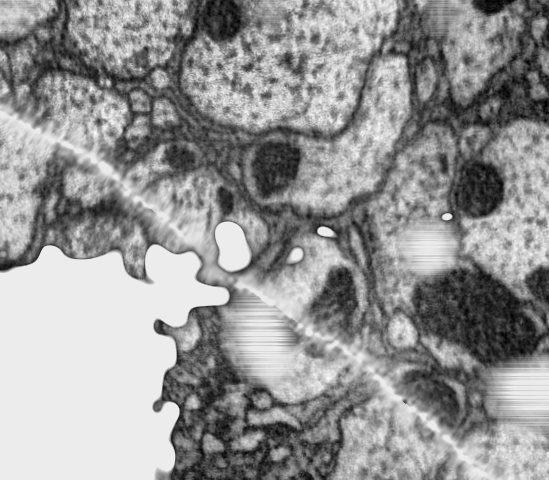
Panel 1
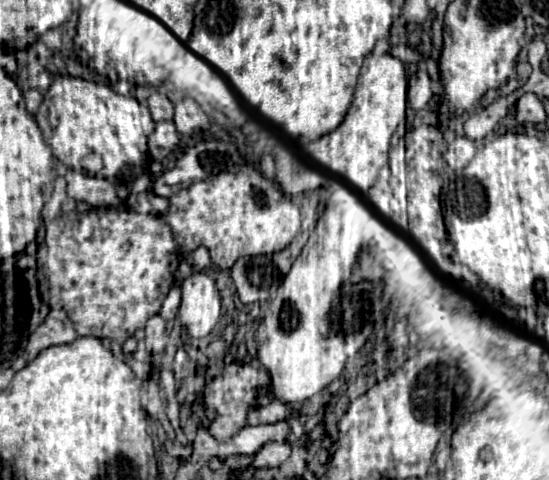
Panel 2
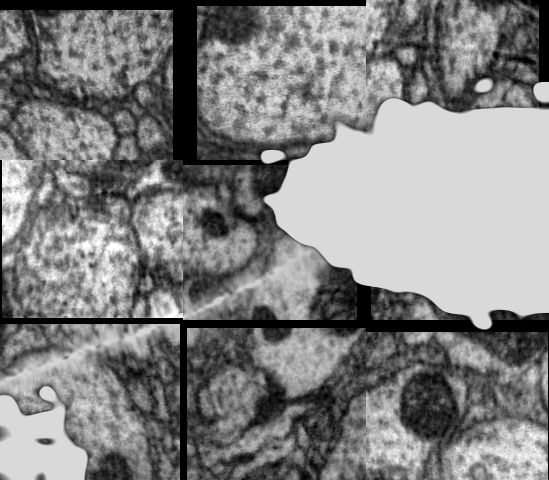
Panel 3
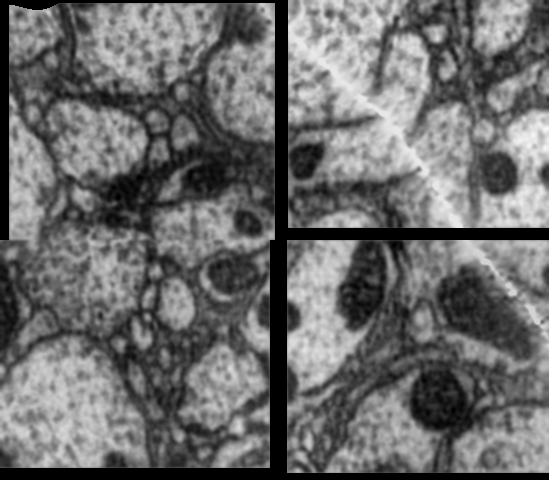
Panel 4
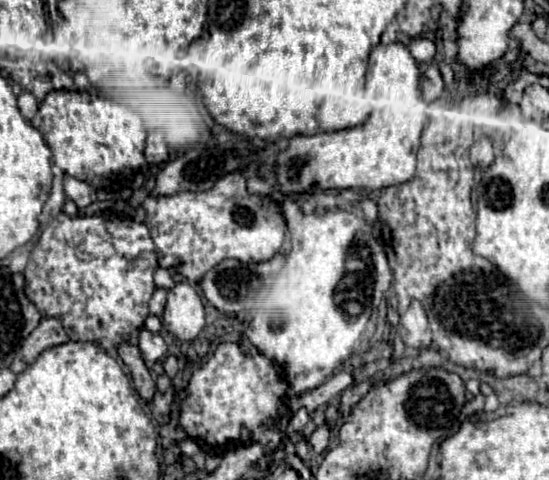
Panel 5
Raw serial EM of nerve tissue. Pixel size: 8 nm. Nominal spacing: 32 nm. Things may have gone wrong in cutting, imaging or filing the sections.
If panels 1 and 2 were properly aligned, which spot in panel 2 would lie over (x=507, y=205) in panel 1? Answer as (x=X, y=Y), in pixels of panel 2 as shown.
(x=496, y=212)

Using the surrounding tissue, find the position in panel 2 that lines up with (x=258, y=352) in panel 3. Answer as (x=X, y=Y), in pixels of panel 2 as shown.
(x=268, y=344)

